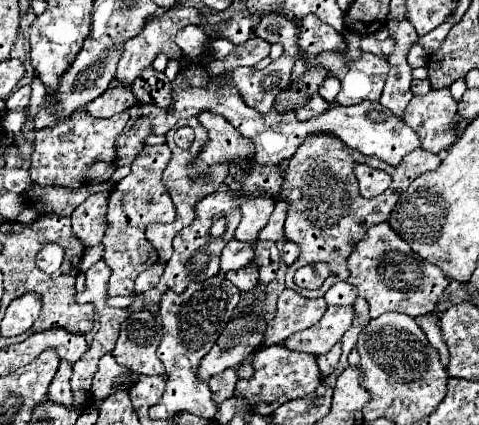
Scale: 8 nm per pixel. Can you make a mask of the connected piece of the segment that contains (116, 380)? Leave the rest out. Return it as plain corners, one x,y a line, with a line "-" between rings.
105,354
103,358
99,358
99,370
93,378
93,386
91,386
91,392
95,398
103,400
115,392
119,392
123,386
121,386
121,380
127,380
131,378
131,370
127,370
127,366
121,366
115,362
113,354

